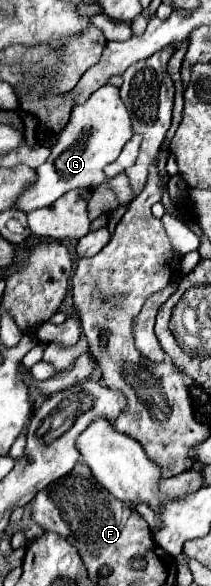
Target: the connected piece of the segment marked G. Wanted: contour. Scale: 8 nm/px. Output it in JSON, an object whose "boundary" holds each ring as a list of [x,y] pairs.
{"boundary":[[[109,84],[101,86],[87,98],[87,102],[71,110],[67,124],[61,128],[61,132],[55,138],[55,144],[51,146],[47,162],[35,170],[37,180],[31,186],[31,192],[27,192],[27,196],[23,196],[23,200],[19,202],[19,210],[37,210],[43,206],[51,206],[51,202],[55,202],[59,196],[73,188],[99,186],[101,182],[105,182],[103,168],[119,156],[123,144],[131,136],[131,116],[119,96],[119,90]]]}

